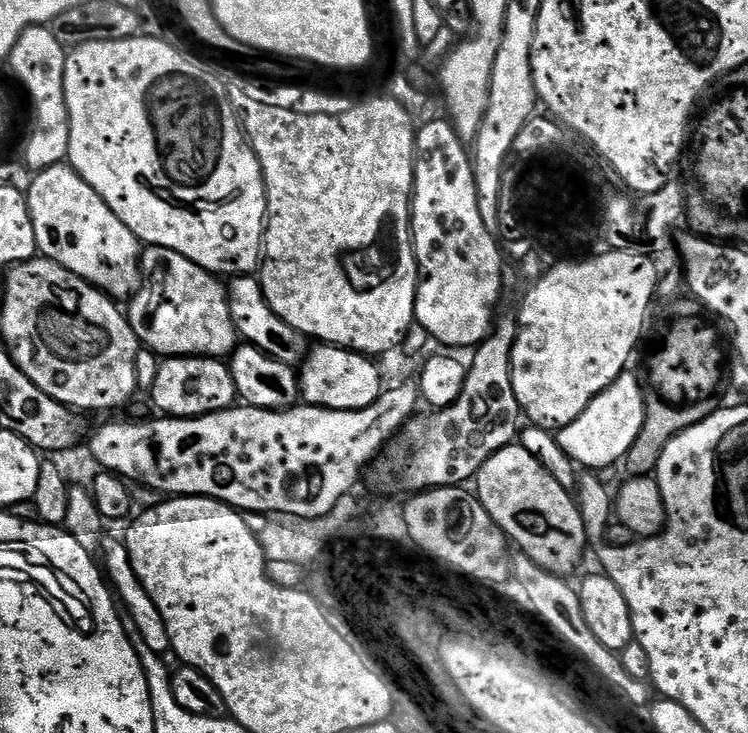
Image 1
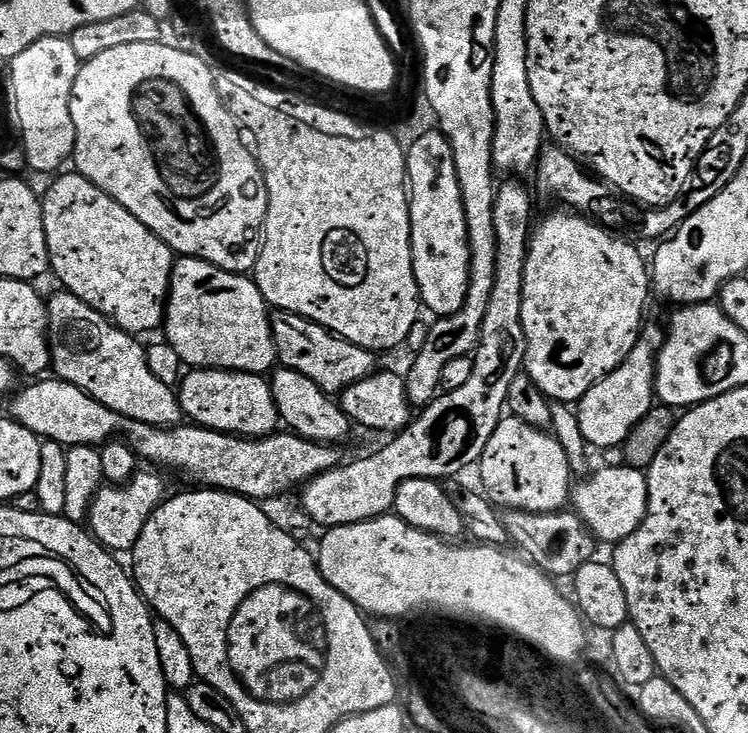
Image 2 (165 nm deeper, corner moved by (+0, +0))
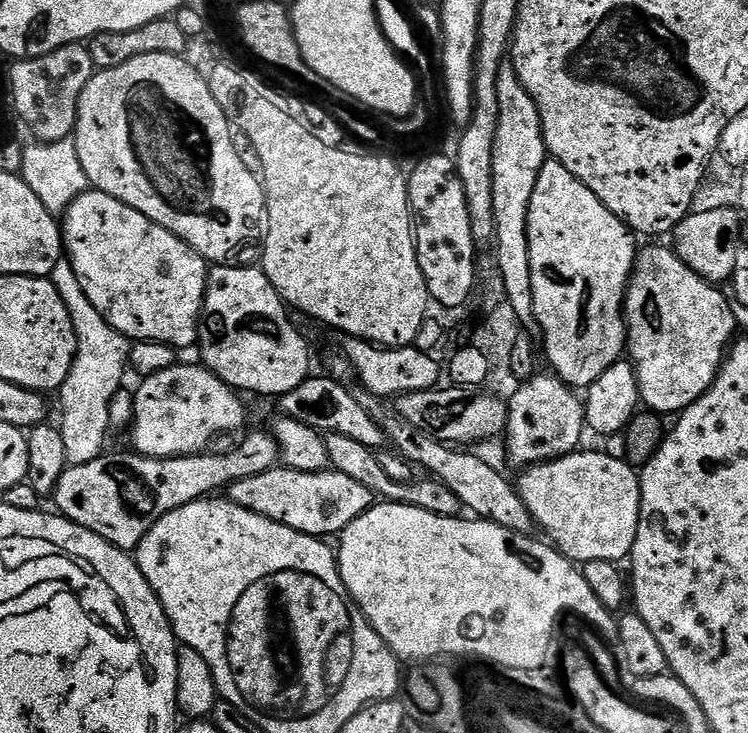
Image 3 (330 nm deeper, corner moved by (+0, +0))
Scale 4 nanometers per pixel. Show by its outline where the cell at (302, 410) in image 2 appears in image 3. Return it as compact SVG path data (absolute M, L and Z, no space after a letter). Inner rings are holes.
M331 434L325 439L325 444L329 465L335 471L346 474L346 478L354 478L354 482L366 486L366 490L370 490L373 497L383 498L393 504L409 504L415 508L430 510L430 514L439 516L461 515L462 505L458 496L442 481L435 478L416 478L407 484L394 482L394 478L387 476L386 470L382 470L379 455L373 449L362 446L362 442L354 442L354 438L342 438L342 434Z

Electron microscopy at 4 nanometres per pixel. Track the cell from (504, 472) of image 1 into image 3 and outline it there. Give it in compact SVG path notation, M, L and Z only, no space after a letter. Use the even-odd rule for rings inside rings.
M536 374L530 380L519 385L517 393L507 401L508 406L508 460L517 464L517 469L523 470L534 464L546 464L549 460L556 460L559 456L568 456L581 447L580 439L586 435L584 405L581 397L569 385L565 384L555 374Z

